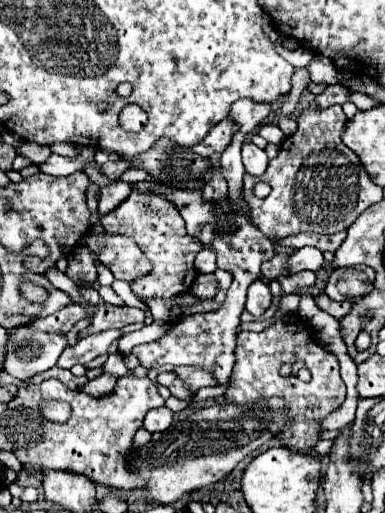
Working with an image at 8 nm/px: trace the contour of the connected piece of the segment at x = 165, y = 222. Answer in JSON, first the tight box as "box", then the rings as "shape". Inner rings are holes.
{"box":[99,190,203,298],"shape":[[[133,190],[119,208],[101,214],[99,218],[101,226],[111,236],[127,236],[133,238],[143,254],[151,260],[153,270],[147,276],[141,276],[139,280],[131,282],[131,290],[141,298],[173,298],[177,294],[183,294],[191,288],[197,270],[193,266],[193,260],[197,252],[203,248],[197,240],[193,240],[187,230],[185,222],[179,214],[179,210],[171,204],[171,200],[159,196],[159,194],[143,194],[139,190]]]}

